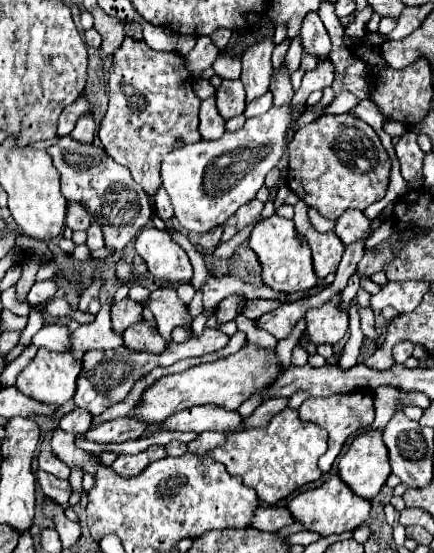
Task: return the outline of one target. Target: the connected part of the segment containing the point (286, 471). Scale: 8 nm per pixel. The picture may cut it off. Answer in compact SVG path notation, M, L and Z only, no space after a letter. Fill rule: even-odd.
M285 407L271 419L267 427L237 431L227 439L223 447L213 449L207 455L223 463L231 475L241 477L247 487L253 487L261 501L265 501L267 505L275 505L301 485L317 481L321 477L317 459L325 451L327 451L327 431L323 431L315 423L301 421L295 409Z

